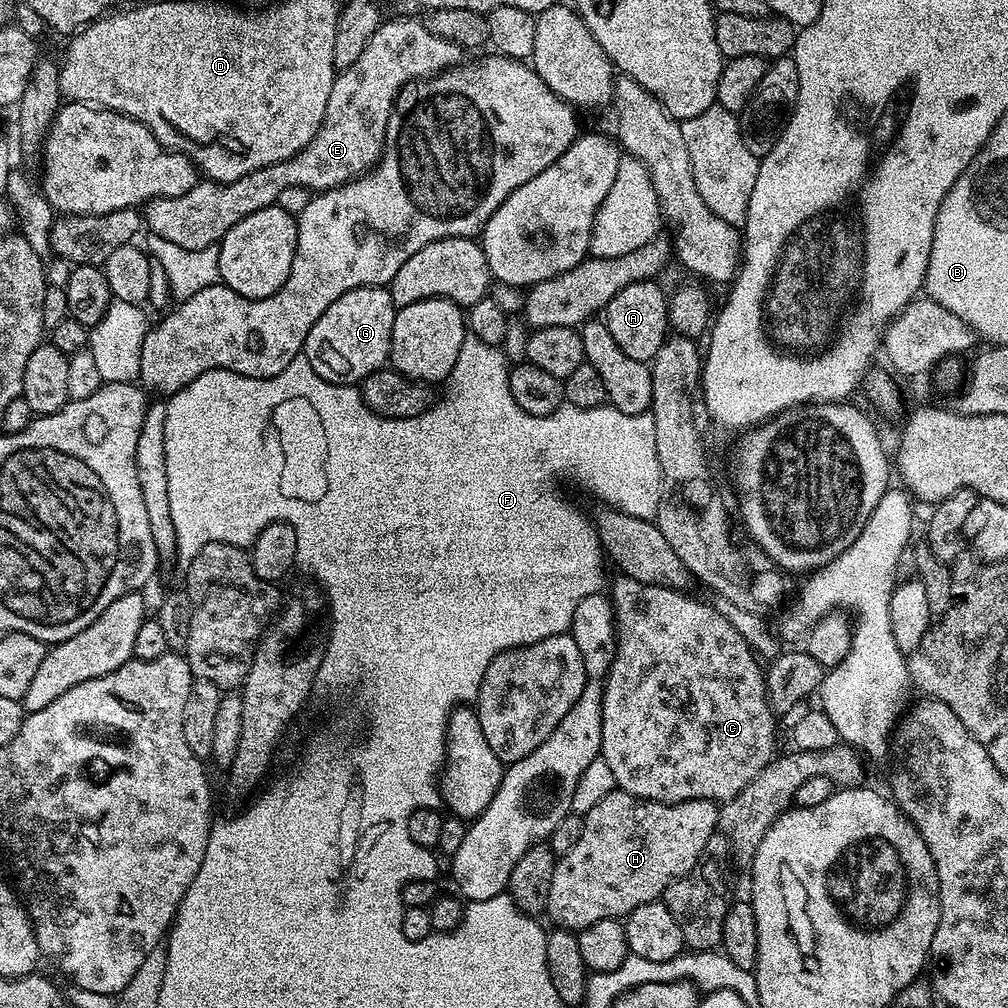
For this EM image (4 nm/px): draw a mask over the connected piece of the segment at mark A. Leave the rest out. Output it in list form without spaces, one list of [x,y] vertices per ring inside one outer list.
[[[639,280],[614,294],[604,307],[602,323],[610,330],[614,342],[626,358],[634,358],[639,364],[648,364],[662,350],[670,335],[668,326],[668,296],[659,288],[656,280]]]

